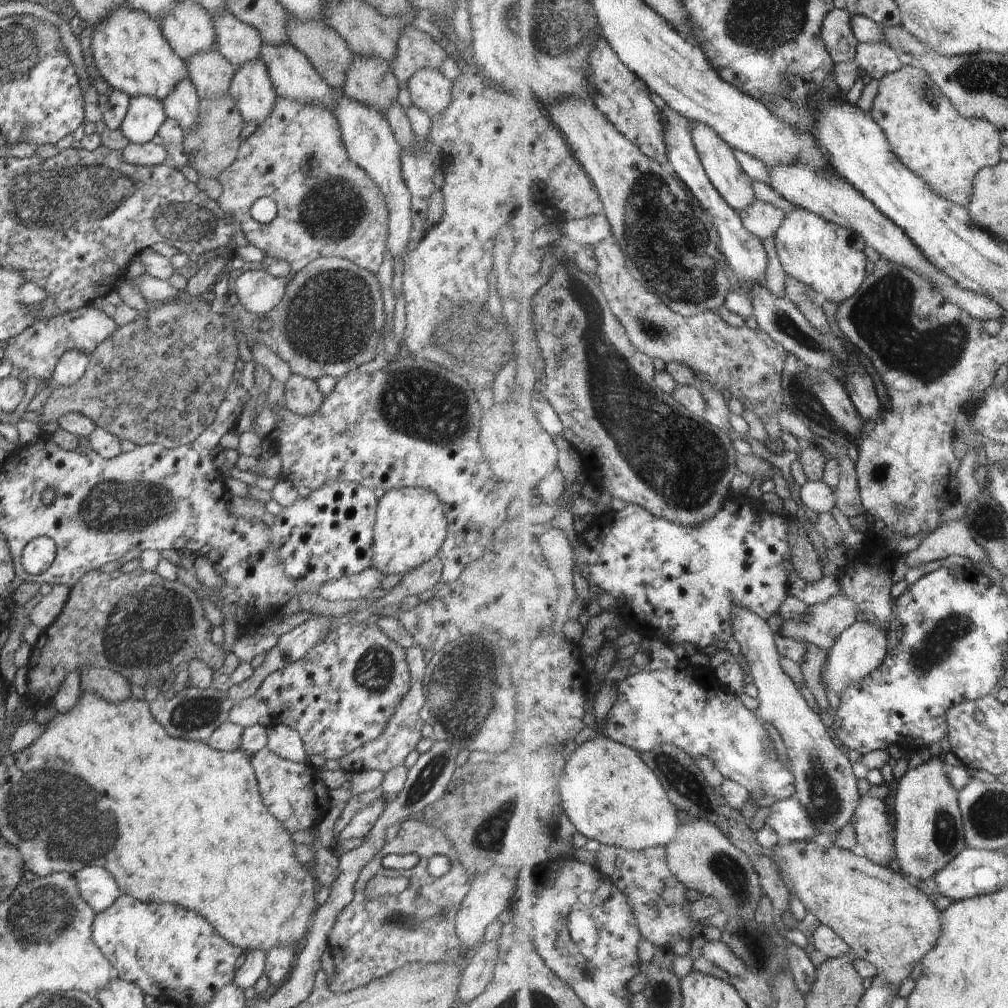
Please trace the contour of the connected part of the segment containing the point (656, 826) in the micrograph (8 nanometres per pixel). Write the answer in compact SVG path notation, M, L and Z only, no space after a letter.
M601 732L595 739L586 741L577 747L567 762L564 776L560 782L565 814L577 827L577 830L602 845L618 846L634 851L648 850L658 846L668 846L677 838L682 821L678 816L679 808L670 800L664 790L657 772L646 764L641 752L627 744L620 744Z

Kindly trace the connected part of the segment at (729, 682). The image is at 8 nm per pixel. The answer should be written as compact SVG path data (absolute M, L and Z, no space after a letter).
M729 648L722 649L712 657L711 667L723 685L730 687L737 695L746 692L746 674L736 660L736 653Z

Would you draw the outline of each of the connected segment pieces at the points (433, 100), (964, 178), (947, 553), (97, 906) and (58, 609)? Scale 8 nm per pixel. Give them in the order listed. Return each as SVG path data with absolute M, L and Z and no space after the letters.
M434 68L418 70L404 85L414 106L426 112L431 119L442 116L450 104L452 81Z
M905 65L880 81L872 114L885 129L894 154L912 172L928 180L948 200L969 207L977 176L986 167L997 167L1002 162L1000 152L1005 140L993 121L962 116L956 106L925 68Z
M960 519L944 523L931 532L915 551L906 556L906 563L910 568L916 568L920 564L950 558L952 554L968 557L974 564L989 558L986 548L974 538L966 521Z
M85 866L82 870L74 872L72 877L77 882L80 898L91 906L94 912L110 908L110 904L123 894L116 880L102 867Z
M52 585L51 592L43 595L40 602L29 611L30 622L39 626L42 631L48 628L62 612L70 589L66 585Z

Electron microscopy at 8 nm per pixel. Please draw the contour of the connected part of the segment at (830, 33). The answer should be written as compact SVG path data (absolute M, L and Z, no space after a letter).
M834 9L826 17L823 37L836 63L849 63L857 58L860 40L853 25L853 14L847 9Z

